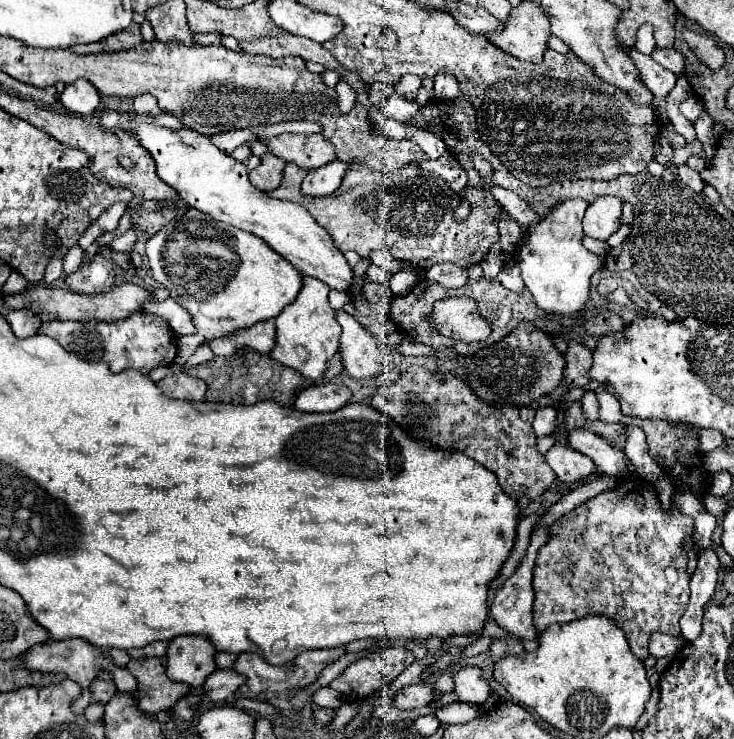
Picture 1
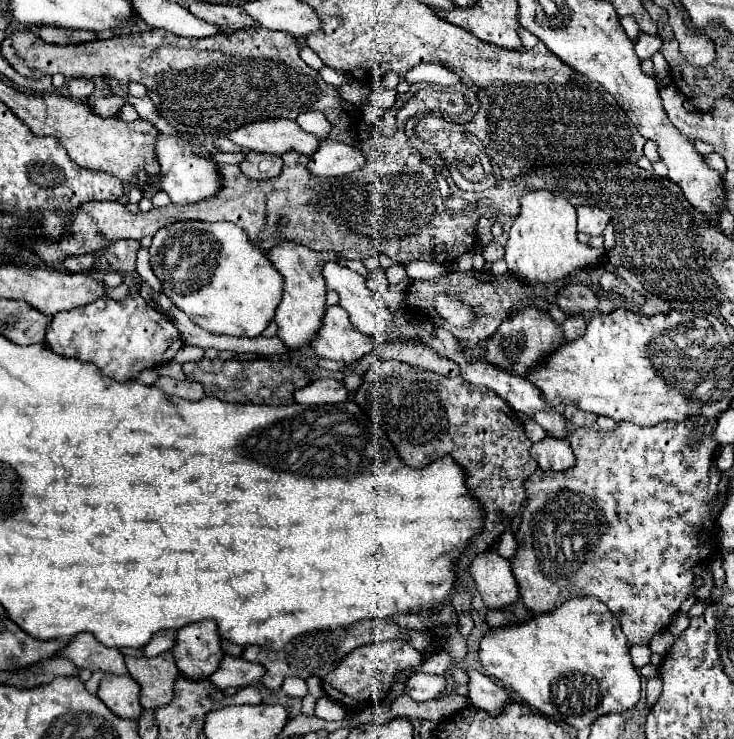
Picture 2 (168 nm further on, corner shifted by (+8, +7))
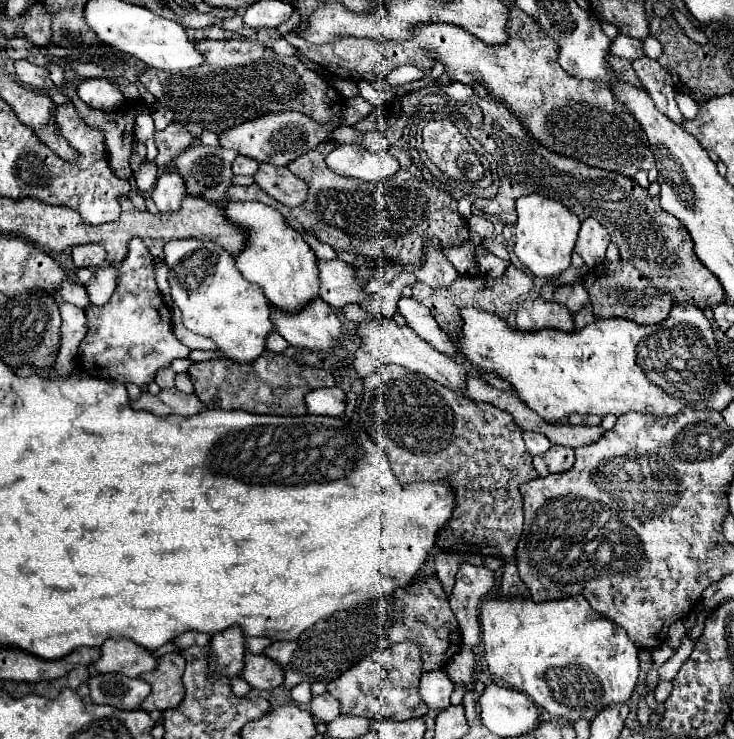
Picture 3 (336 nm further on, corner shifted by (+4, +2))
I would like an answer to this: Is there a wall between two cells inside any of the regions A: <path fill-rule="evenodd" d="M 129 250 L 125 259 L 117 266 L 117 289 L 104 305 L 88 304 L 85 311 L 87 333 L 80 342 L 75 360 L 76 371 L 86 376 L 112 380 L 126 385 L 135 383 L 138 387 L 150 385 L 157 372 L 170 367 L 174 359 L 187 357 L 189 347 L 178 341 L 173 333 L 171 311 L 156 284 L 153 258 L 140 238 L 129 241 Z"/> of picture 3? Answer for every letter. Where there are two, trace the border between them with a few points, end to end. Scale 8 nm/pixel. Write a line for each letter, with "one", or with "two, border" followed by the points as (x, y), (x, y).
A: one

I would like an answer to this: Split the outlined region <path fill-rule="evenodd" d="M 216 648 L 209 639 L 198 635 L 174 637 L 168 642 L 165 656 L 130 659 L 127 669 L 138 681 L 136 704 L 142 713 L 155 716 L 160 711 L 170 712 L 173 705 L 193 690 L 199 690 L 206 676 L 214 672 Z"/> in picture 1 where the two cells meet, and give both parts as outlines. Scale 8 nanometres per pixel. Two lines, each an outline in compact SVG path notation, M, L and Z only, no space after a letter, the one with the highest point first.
M198 635L174 637L168 642L165 654L166 676L177 682L187 683L199 690L206 676L214 672L216 648L209 639Z
M165 656L145 657L142 659L130 659L128 666L130 674L138 681L138 690L136 692L136 704L142 713L155 716L160 711L170 712L173 705L180 701L182 697L192 693L193 689L187 683L170 680L165 673Z

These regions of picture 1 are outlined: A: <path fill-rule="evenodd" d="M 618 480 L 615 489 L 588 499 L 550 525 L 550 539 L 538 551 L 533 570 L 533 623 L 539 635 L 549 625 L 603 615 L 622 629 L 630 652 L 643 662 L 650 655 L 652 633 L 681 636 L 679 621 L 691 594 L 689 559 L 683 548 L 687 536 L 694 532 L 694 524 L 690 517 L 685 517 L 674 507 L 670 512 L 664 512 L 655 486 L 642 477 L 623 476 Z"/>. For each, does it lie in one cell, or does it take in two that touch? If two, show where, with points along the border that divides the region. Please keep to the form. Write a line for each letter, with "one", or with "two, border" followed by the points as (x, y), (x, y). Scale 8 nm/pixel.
A: one

